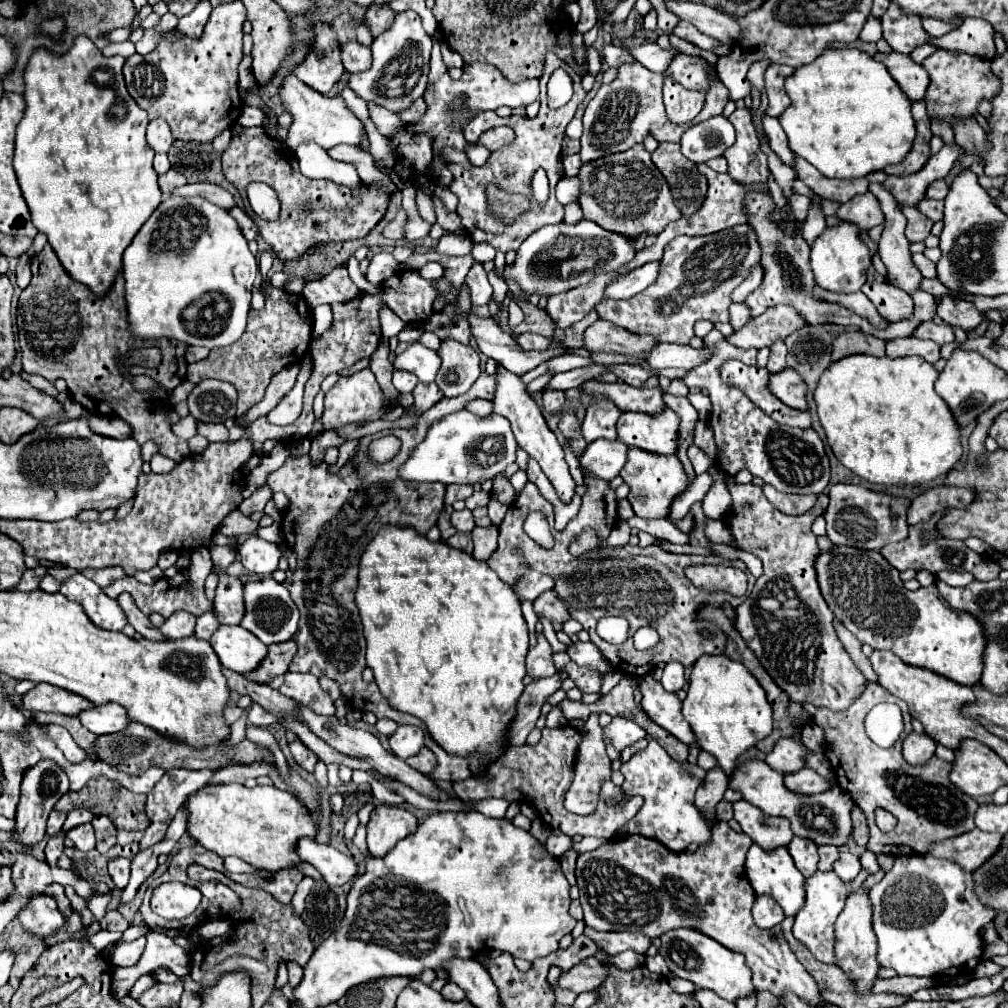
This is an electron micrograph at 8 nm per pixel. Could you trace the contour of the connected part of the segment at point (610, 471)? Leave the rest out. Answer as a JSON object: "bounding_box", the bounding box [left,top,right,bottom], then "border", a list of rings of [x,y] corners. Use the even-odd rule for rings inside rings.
{"bounding_box":[580,439,628,481],"border":[[[598,439],[586,447],[584,455],[580,457],[580,467],[582,469],[586,467],[596,477],[610,481],[624,467],[626,453],[628,453],[628,447],[620,439],[616,441]]]}

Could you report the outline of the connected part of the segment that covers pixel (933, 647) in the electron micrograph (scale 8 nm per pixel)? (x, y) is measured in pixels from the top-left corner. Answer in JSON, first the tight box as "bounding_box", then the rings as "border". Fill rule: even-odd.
{"bounding_box":[816,545,986,687],"border":[[[836,545],[830,553],[820,553],[816,571],[828,607],[860,643],[878,651],[892,651],[904,663],[938,671],[938,675],[966,687],[980,683],[986,647],[984,627],[974,615],[950,609],[936,585],[908,591],[902,585],[900,571],[878,551],[858,551],[842,545]]]}

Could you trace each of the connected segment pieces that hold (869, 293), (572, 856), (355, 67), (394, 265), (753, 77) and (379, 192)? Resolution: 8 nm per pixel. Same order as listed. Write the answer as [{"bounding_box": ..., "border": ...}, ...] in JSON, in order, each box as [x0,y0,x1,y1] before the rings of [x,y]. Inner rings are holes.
[{"bounding_box":[862,283,912,319],"border":[[[864,283],[862,293],[874,303],[878,313],[886,319],[900,319],[912,313],[912,299],[900,287],[892,287],[890,283]]]},{"bounding_box":[560,849,576,886],"border":[[[570,849],[568,853],[564,853],[560,865],[562,865],[562,871],[564,871],[564,875],[566,875],[570,886],[576,885],[576,877],[574,877],[574,869],[576,869],[576,851]]]},{"bounding_box":[340,39,372,73],"border":[[[350,39],[344,45],[340,45],[340,49],[342,49],[342,63],[348,73],[364,71],[370,67],[370,63],[372,63],[370,47],[364,47],[356,39]]]},{"bounding_box":[366,251,402,285],"border":[[[378,251],[370,259],[370,267],[366,271],[366,279],[370,283],[374,283],[374,285],[380,285],[386,279],[390,279],[392,275],[396,275],[400,269],[402,269],[402,265],[392,257],[392,253]]]},{"bounding_box":[748,59,772,89],"border":[[[762,59],[762,61],[758,61],[758,63],[752,63],[752,67],[750,67],[750,71],[748,71],[748,79],[750,79],[750,83],[756,87],[756,89],[764,89],[764,71],[766,71],[766,67],[770,67],[772,63],[768,61],[768,59]]]},{"bounding_box":[222,127,390,261],"border":[[[262,127],[242,129],[240,133],[234,133],[230,147],[222,153],[222,171],[226,179],[240,191],[244,199],[244,211],[256,221],[256,225],[260,227],[260,237],[272,247],[280,261],[298,259],[316,243],[364,239],[382,221],[390,203],[390,193],[384,189],[360,183],[358,193],[352,193],[350,187],[336,185],[334,181],[304,177],[298,169],[298,159],[294,151],[290,151],[286,143],[272,139]],[[252,181],[262,181],[278,193],[278,219],[264,221],[250,211],[246,187]],[[310,193],[316,193],[316,201]]]}]

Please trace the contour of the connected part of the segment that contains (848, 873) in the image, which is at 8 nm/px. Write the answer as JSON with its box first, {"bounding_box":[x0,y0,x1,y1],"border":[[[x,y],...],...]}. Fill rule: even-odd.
{"bounding_box":[834,853,862,883],"border":[[[840,853],[840,859],[834,863],[834,871],[846,881],[850,883],[858,873],[860,873],[862,865],[860,859],[854,853]]]}

